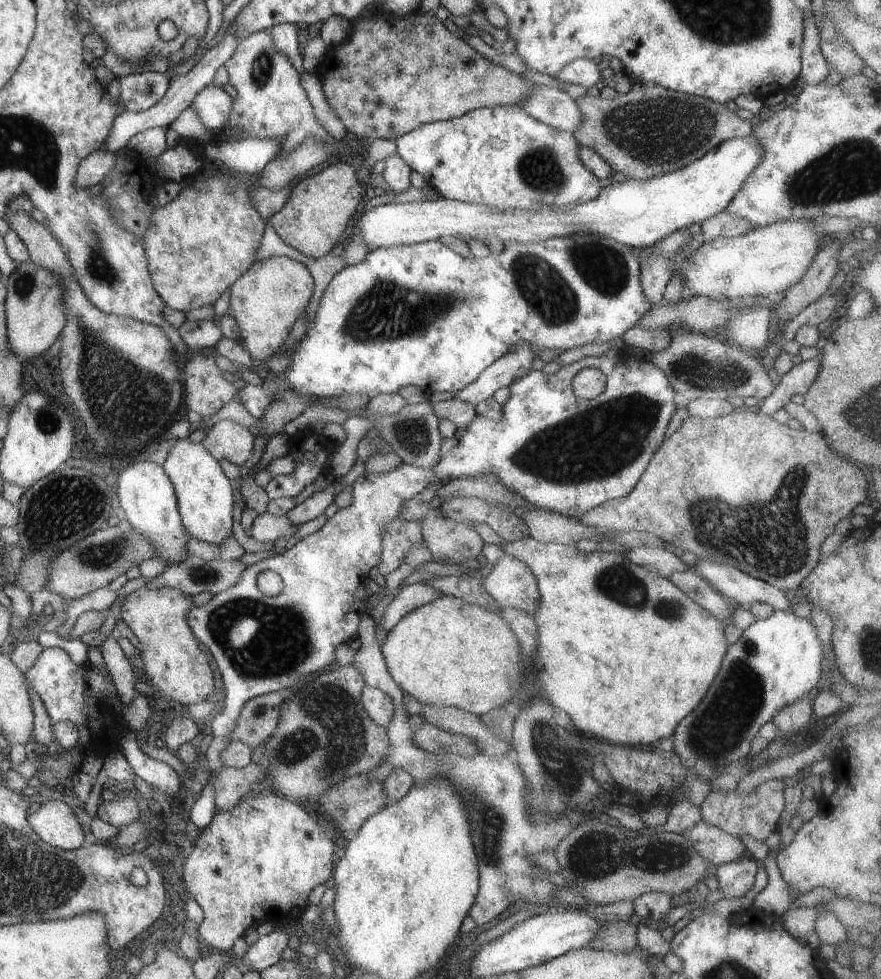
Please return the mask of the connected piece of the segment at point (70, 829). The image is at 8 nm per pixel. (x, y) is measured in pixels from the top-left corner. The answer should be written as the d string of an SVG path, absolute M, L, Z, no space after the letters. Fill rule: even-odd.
M40 801L40 807L28 816L33 832L55 849L75 850L83 844L83 831L73 810L63 801Z

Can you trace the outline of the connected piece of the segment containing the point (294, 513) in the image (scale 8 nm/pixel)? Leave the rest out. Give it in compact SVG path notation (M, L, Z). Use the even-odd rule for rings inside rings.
M333 478L323 490L316 490L311 496L308 496L303 502L295 505L288 510L285 516L294 524L298 525L323 514L323 511L332 503L336 494L337 478Z

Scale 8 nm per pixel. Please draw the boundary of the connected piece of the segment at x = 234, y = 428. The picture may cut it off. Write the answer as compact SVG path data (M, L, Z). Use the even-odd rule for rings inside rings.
M219 421L208 429L200 442L214 459L224 459L236 469L249 458L253 439L254 436L246 427L229 421Z

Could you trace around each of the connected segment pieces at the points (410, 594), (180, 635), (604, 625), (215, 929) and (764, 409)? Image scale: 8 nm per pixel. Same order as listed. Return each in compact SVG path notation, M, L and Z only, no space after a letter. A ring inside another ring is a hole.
M416 583L405 585L399 590L399 593L389 605L385 608L383 617L379 620L379 626L383 626L385 630L389 631L392 626L395 626L402 616L411 612L418 606L430 603L442 594L431 587L429 584Z
M140 587L129 593L120 607L120 618L133 631L135 638L144 646L140 652L144 664L147 682L153 684L152 689L159 692L160 696L165 696L169 700L180 702L182 705L195 704L207 699L207 694L213 688L211 668L205 658L205 654L199 648L199 642L192 634L186 623L186 614L193 607L191 597L180 590L169 587L159 587L146 589Z
M531 536L512 542L505 543L501 550L507 556L513 556L519 559L523 564L529 567L533 573L538 588L539 602L538 609L534 613L534 622L536 624L536 635L538 645L531 659L522 660L523 680L529 678L529 668L535 670L535 680L537 680L537 688L533 690L521 690L516 696L510 698L506 703L506 709L514 715L515 710L519 710L523 703L526 703L529 696L543 697L545 694L549 701L557 710L563 710L575 724L575 728L583 734L595 736L599 741L610 742L612 745L623 745L624 747L640 747L647 746L651 742L661 740L661 738L671 738L677 722L689 714L697 706L697 703L703 698L711 681L715 678L719 670L723 655L727 650L727 642L723 635L724 622L709 614L702 606L695 604L681 589L673 584L668 578L663 578L653 574L647 569L633 564L622 553L608 552L596 554L595 552L585 554L578 552L575 546L560 545L557 543L540 543Z
M272 792L249 793L242 796L241 799L233 807L223 810L221 813L213 815L210 820L202 826L201 834L192 842L193 850L187 854L183 862L181 878L187 890L187 895L193 898L200 906L203 912L203 920L198 924L197 932L199 934L199 941L205 945L217 948L217 950L229 950L237 938L241 937L243 931L249 927L255 927L258 923L271 922L274 926L283 921L291 922L297 920L302 911L307 907L307 897L309 891L317 884L323 884L332 872L333 862L333 848L336 845L336 839L329 832L328 828L321 822L316 822L309 814L303 810L302 804L293 803L286 800L285 797L277 796Z
M817 356L811 360L801 361L799 365L793 365L792 369L781 377L772 393L763 399L759 412L771 416L773 412L789 402L793 394L802 395L809 388L809 381L817 374L819 361L820 356Z

